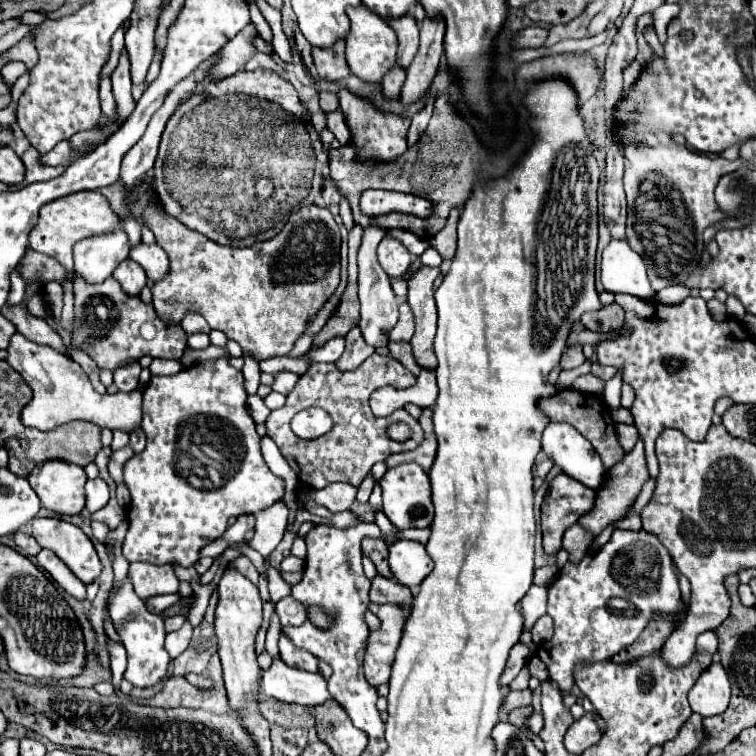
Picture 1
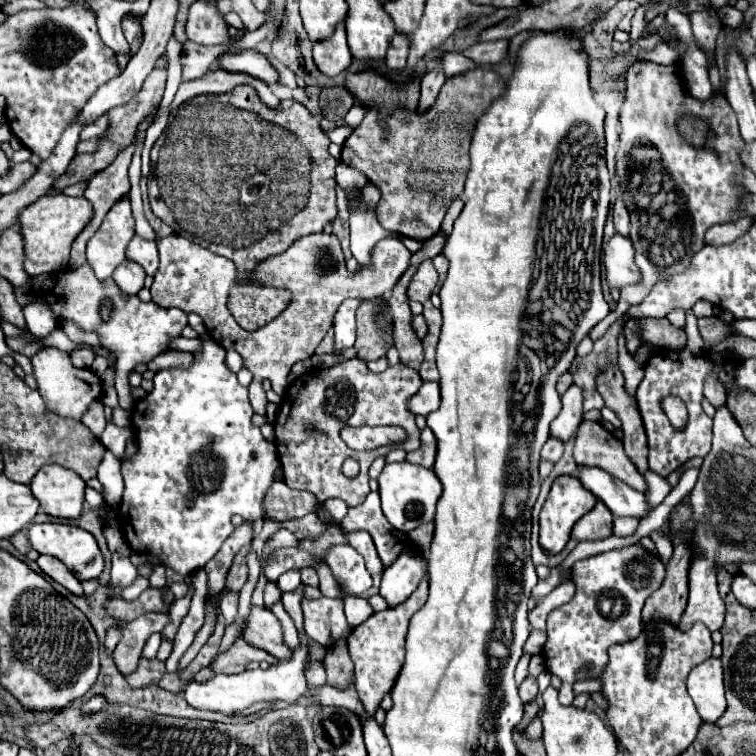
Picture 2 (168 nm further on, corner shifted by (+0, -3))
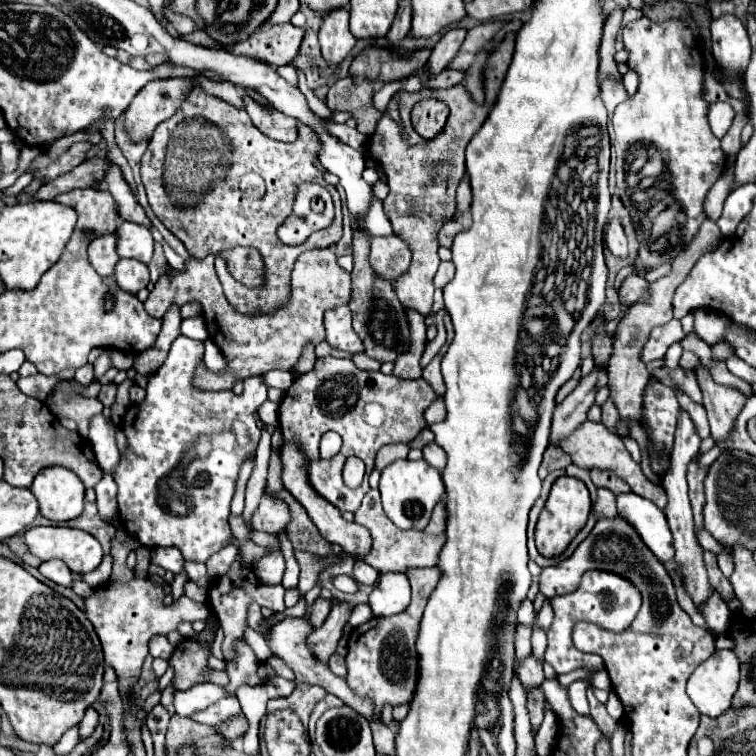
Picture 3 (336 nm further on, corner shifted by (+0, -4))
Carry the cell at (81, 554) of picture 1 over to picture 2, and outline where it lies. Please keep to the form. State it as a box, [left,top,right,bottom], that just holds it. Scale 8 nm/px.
[27,524,103,582]

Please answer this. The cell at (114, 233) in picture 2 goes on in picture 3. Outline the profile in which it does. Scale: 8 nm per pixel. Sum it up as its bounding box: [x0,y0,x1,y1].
[89,233,119,277]

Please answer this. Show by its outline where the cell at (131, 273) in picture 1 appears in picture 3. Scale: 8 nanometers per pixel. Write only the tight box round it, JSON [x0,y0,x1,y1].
[115,259,149,293]

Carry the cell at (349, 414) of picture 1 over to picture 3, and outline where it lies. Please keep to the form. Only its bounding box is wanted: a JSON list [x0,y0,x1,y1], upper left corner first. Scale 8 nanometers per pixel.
[279,357,435,511]

